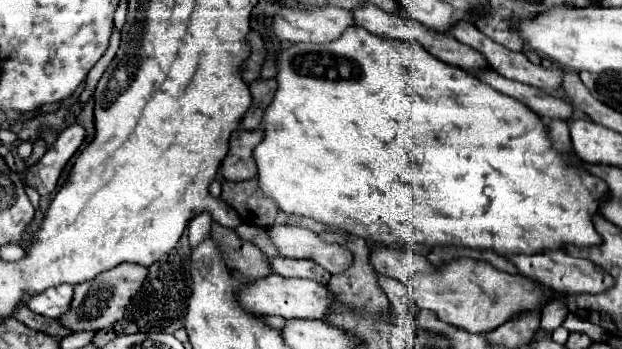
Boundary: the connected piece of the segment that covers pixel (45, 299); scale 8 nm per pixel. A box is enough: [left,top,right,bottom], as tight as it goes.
[24,284,72,318]

